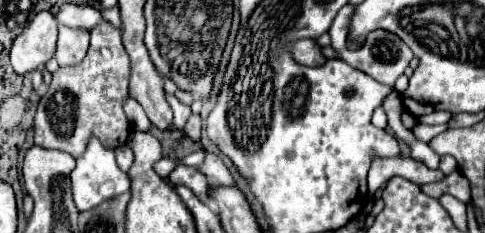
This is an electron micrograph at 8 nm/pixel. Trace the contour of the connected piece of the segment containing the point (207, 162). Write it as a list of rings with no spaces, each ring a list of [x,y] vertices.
[[[206,152],[206,158],[204,158],[204,162],[202,162],[202,174],[206,174],[206,178],[210,178],[212,182],[216,182],[216,184],[222,184],[222,186],[234,186],[232,182],[232,176],[230,176],[230,172],[228,172],[228,168],[222,164],[222,160],[218,158],[218,156],[214,156],[214,154],[208,154]]]

